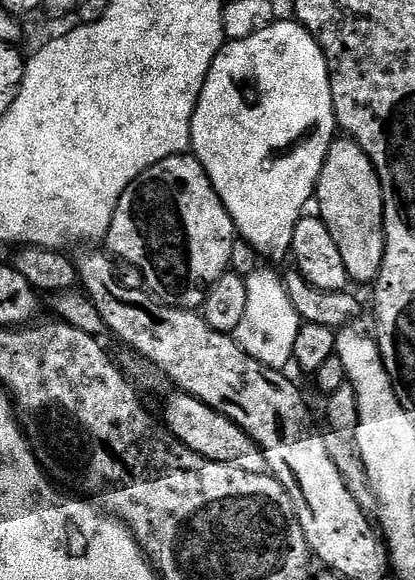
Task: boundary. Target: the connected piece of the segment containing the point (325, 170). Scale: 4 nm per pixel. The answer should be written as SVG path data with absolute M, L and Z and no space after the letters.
M346 137L335 138L331 143L328 153L326 154L326 160L322 166L322 172L318 178L318 186L316 188L316 204L318 203L317 214L320 216L322 223L328 229L328 233L332 241L335 242L336 249L339 250L339 259L343 262L343 269L347 276L351 280L354 279L358 283L370 283L373 284L378 277L378 271L382 268L382 258L384 257L384 249L386 248L386 234L382 232L382 190L378 184L378 175L374 172L374 164L370 163L366 157L366 154L358 148L358 144L351 141Z

